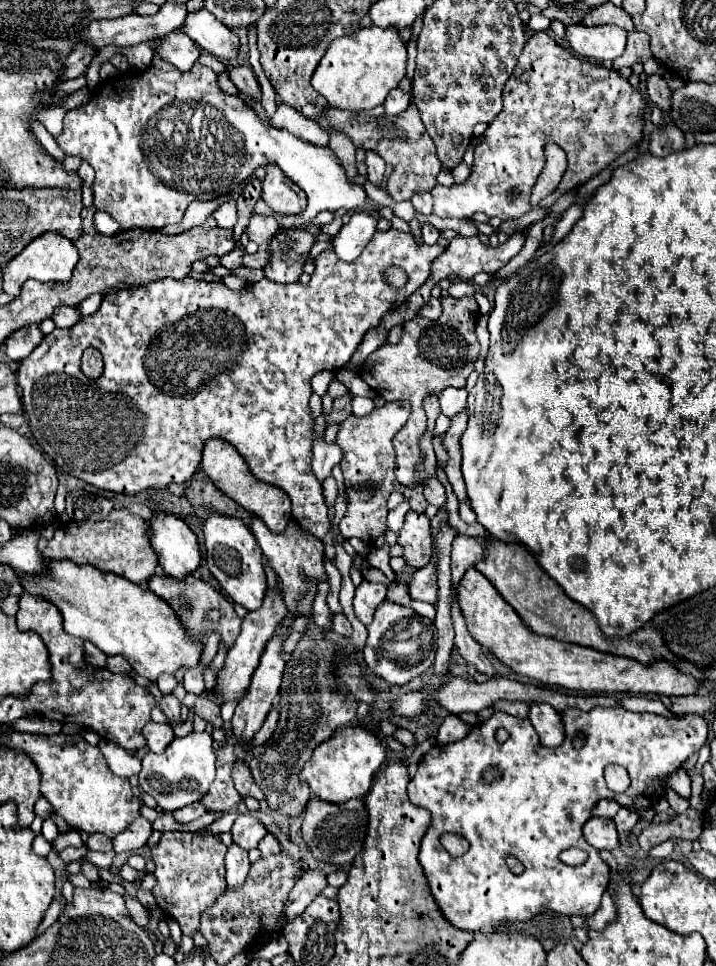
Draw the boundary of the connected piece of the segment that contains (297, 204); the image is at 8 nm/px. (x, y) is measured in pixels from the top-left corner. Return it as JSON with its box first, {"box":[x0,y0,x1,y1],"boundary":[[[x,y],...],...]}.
{"box":[261,164,307,214],"boundary":[[[267,164],[265,168],[267,176],[263,180],[263,192],[261,192],[265,204],[279,214],[303,212],[307,206],[305,192],[299,190],[299,186],[295,186],[291,180],[287,180],[287,176],[283,176],[283,172],[275,168],[275,164]]]}

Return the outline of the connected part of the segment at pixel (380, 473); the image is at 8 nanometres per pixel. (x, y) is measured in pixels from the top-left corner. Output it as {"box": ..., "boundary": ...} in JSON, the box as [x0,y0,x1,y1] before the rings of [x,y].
{"box":[337,402,411,544],"boundary":[[[387,402],[383,408],[375,408],[369,416],[349,416],[341,422],[337,444],[343,450],[341,470],[347,480],[347,514],[343,516],[339,530],[343,538],[361,538],[365,544],[373,544],[387,530],[387,498],[393,490],[401,488],[395,478],[395,446],[393,438],[403,428],[411,414],[407,402]]]}

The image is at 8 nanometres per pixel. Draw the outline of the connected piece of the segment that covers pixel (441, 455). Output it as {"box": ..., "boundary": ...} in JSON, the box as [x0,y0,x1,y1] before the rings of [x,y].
{"box":[432,435,448,469],"boundary":[[[439,435],[434,437],[432,442],[433,442],[436,458],[440,464],[440,467],[444,469],[446,466],[448,455],[447,455],[447,450],[443,445],[442,439],[443,439],[443,435]]]}

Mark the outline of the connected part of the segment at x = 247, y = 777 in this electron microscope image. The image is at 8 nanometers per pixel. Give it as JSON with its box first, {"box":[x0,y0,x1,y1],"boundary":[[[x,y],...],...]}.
{"box":[233,760,265,800],"boundary":[[[237,760],[235,762],[235,768],[233,768],[233,782],[235,782],[235,788],[241,796],[253,796],[257,800],[263,800],[265,794],[263,790],[255,784],[253,776],[251,776],[251,770],[247,768],[247,764],[243,760]]]}

